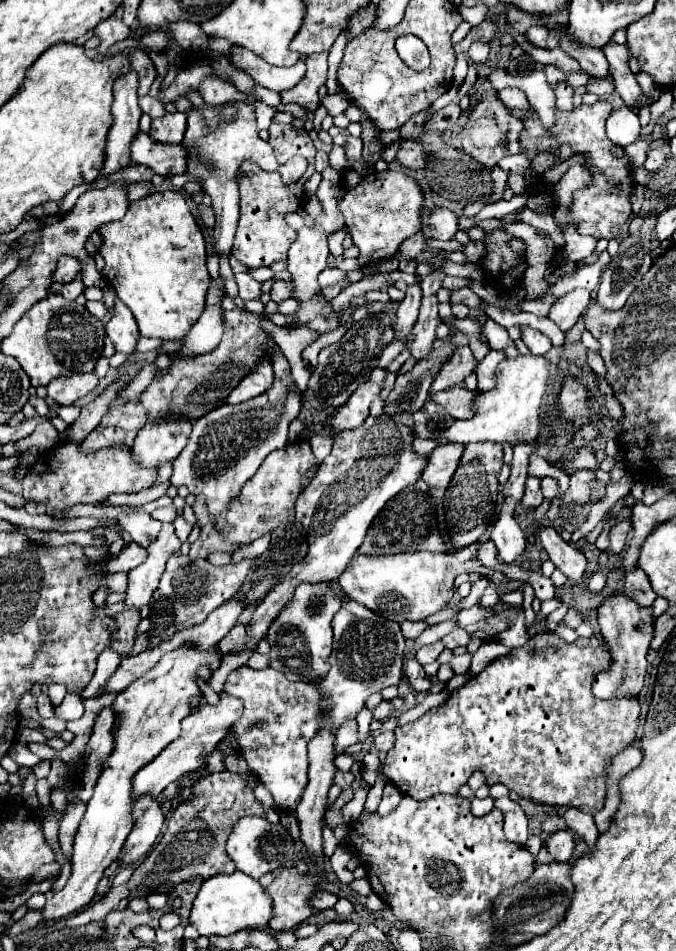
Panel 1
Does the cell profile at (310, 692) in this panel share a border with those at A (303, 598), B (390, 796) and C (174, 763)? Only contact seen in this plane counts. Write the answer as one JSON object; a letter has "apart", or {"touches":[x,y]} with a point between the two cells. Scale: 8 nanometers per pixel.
{"A":{"touches":[327,659]},"B":"apart","C":{"touches":[242,703]}}

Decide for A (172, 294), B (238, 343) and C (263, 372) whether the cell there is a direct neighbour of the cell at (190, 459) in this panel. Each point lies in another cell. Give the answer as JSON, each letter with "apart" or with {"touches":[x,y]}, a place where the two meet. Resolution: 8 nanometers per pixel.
{"A":"apart","B":{"touches":[209,411]},"C":{"touches":[252,396]}}

